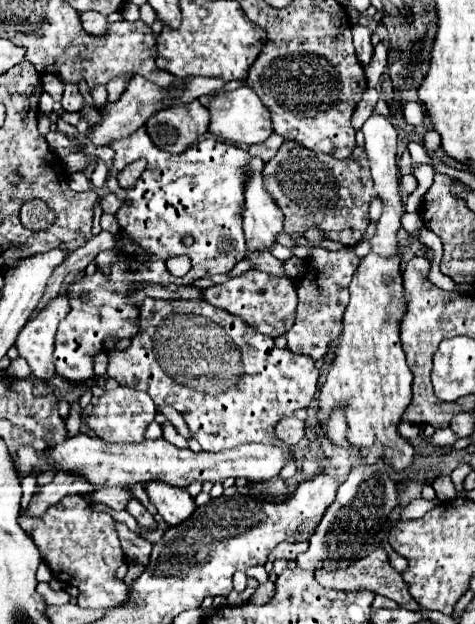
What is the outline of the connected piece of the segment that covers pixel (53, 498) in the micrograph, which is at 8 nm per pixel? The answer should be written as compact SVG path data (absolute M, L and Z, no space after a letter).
M55 474L53 480L45 486L39 488L41 492L33 494L33 500L29 502L29 506L23 510L25 516L31 518L39 518L41 514L45 514L45 510L57 502L61 502L65 496L69 494L89 494L95 488L81 476L73 476L73 474Z

